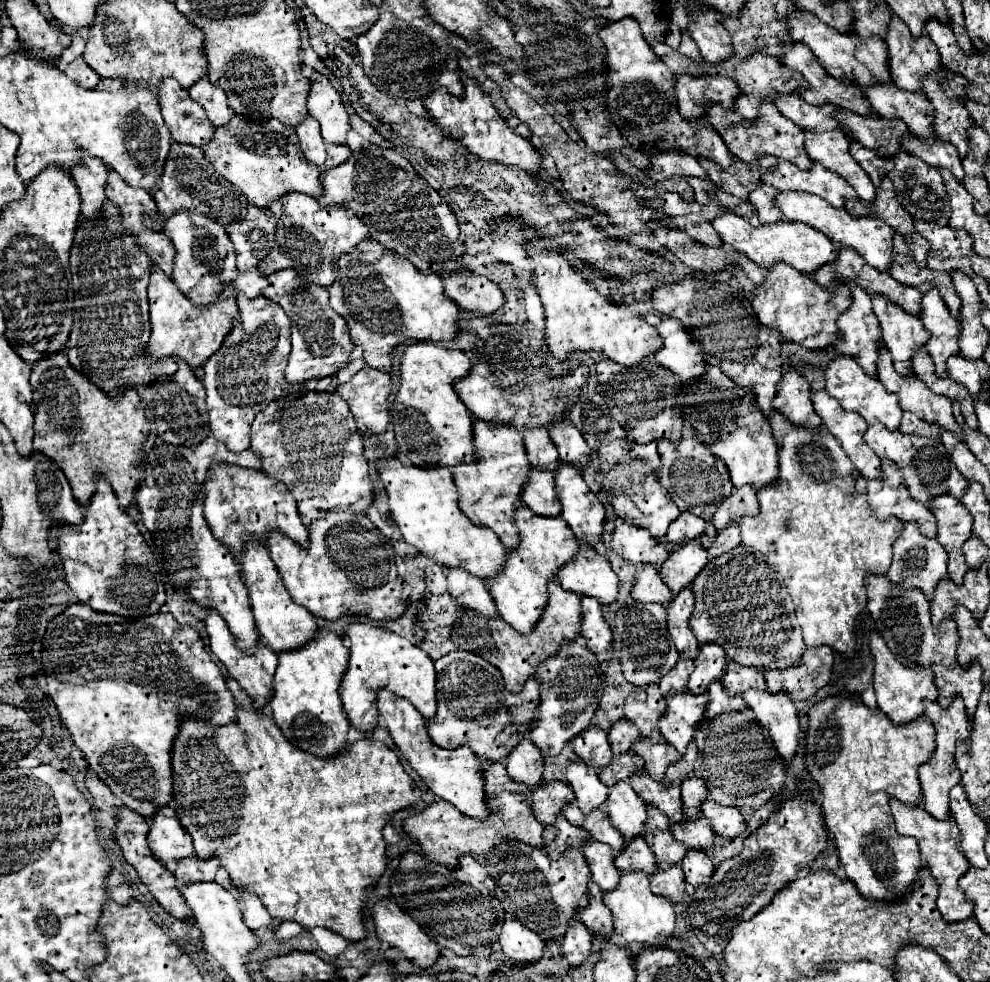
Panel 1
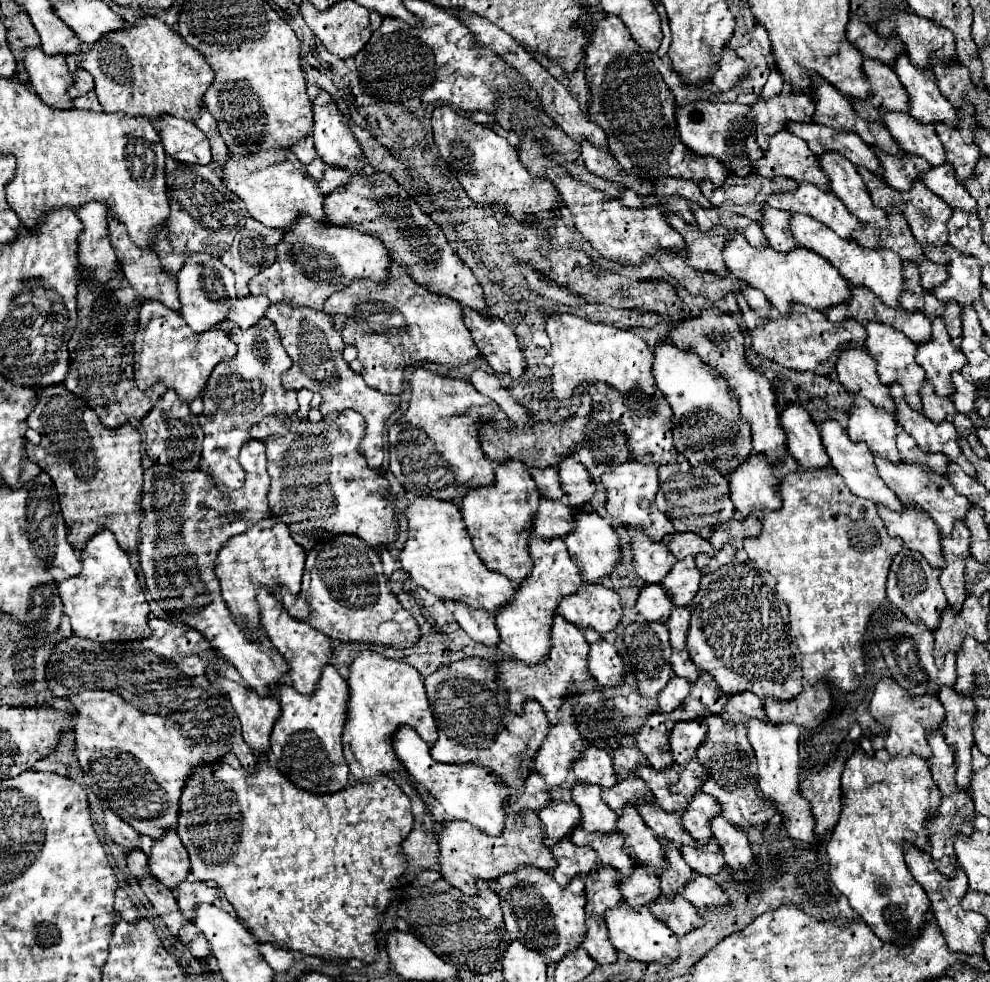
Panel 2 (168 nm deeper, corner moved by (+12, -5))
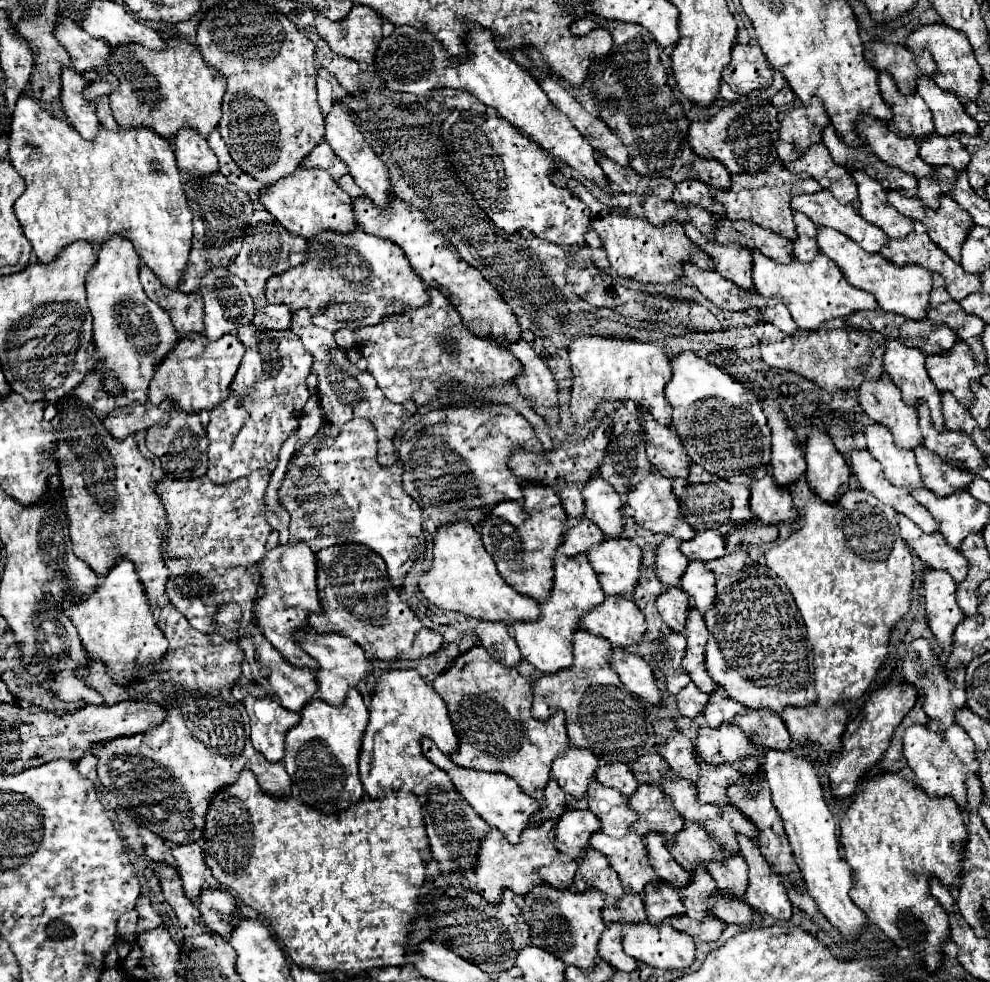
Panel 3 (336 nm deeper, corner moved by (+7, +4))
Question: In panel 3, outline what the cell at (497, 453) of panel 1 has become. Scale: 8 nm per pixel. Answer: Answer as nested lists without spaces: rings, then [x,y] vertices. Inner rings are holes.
[[[523,482],[523,502],[501,500],[497,502],[485,520],[481,522],[481,538],[485,550],[495,560],[499,574],[517,592],[535,598],[537,602],[549,596],[549,584],[553,578],[553,556],[557,544],[561,544],[561,528],[565,528],[565,510],[557,492],[545,484]]]

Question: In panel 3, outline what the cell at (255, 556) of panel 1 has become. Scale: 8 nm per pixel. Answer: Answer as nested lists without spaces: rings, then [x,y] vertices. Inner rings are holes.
[[[311,628],[309,630],[299,630],[295,634],[297,644],[319,662],[319,668],[315,670],[315,680],[317,680],[317,698],[325,700],[329,704],[341,704],[341,700],[345,698],[345,688],[357,686],[365,674],[371,670],[369,658],[365,656],[365,652],[347,636],[339,634],[339,632],[325,632],[325,634],[317,634]]]

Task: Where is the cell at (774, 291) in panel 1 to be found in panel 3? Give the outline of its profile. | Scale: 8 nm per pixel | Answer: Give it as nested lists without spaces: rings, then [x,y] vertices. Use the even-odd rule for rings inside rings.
[[[833,318],[823,322],[817,330],[811,332],[797,330],[795,334],[784,334],[768,322],[760,322],[760,325],[764,331],[760,340],[760,350],[765,364],[769,364],[771,368],[783,368],[801,374],[829,392],[849,390],[849,388],[857,390],[861,380],[867,380],[871,376],[873,366],[875,366],[875,376],[883,374],[881,360],[885,352],[885,338],[879,332],[865,332],[859,328],[851,330],[847,320],[843,318]],[[867,340],[869,340],[869,352],[867,352]]]

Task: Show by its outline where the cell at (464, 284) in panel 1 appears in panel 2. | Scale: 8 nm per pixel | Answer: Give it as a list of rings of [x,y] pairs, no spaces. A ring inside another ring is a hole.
[[[464,307],[464,321],[494,373],[508,375],[510,379],[520,379],[524,375],[526,359],[508,325],[494,317],[488,319],[470,307]]]

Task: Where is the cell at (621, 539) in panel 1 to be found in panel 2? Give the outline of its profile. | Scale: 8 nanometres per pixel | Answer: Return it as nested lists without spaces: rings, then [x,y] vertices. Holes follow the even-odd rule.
[[[638,531],[638,535],[634,537],[632,553],[636,575],[642,577],[646,583],[662,583],[676,563],[676,557],[668,551],[664,543],[652,541],[642,531]]]

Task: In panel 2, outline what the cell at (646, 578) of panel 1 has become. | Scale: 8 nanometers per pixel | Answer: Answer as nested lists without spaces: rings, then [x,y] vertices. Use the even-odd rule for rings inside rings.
[[[646,585],[640,591],[636,609],[642,613],[646,621],[656,621],[656,623],[668,623],[668,617],[672,613],[670,609],[670,597],[664,593],[660,585]]]

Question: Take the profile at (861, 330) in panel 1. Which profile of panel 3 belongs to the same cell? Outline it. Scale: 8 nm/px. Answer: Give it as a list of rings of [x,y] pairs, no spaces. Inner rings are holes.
[[[881,374],[881,378],[877,380],[865,380],[861,388],[857,390],[857,400],[869,418],[873,418],[879,424],[885,424],[891,430],[893,438],[897,440],[901,448],[913,450],[917,448],[917,444],[921,444],[921,430],[917,426],[917,410],[901,398],[901,390],[893,384],[893,380],[887,374]]]

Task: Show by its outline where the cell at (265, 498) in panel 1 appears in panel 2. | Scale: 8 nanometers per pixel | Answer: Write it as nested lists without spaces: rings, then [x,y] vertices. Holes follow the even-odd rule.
[[[274,517],[256,523],[252,529],[248,529],[248,533],[232,537],[224,545],[224,549],[220,549],[216,559],[216,575],[220,579],[222,597],[232,617],[236,617],[240,625],[248,625],[256,641],[264,637],[260,623],[260,607],[256,601],[256,589],[266,587],[270,593],[276,593],[278,587],[286,587],[292,595],[300,593],[304,561],[306,561],[306,551],[290,537],[288,527]]]

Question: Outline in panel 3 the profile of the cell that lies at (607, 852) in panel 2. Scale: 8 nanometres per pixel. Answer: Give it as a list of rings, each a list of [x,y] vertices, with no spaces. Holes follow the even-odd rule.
[[[629,830],[623,838],[607,838],[603,832],[595,832],[595,836],[591,836],[591,846],[609,860],[625,888],[629,886],[633,892],[641,894],[645,884],[659,880],[647,862],[643,838],[637,836],[637,832]]]

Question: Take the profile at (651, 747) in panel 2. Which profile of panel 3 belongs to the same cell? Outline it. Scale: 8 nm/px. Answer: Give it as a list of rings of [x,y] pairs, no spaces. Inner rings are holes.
[[[679,730],[673,732],[673,736],[665,738],[665,744],[655,744],[655,750],[669,762],[671,770],[691,782],[699,776],[699,766],[693,750],[693,742],[681,734]]]

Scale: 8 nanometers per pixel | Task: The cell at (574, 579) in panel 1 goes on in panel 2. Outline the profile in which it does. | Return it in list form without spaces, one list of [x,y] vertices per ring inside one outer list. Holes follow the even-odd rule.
[[[584,583],[576,595],[562,599],[558,613],[572,625],[592,627],[600,635],[606,635],[614,633],[622,621],[622,603],[616,591]]]

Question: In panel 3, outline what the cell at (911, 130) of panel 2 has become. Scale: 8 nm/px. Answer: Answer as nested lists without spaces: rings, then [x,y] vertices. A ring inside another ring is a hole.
[[[929,134],[923,138],[917,138],[919,144],[919,156],[929,164],[949,164],[951,168],[961,168],[969,164],[969,154],[957,140],[957,136],[939,136],[939,134]]]

